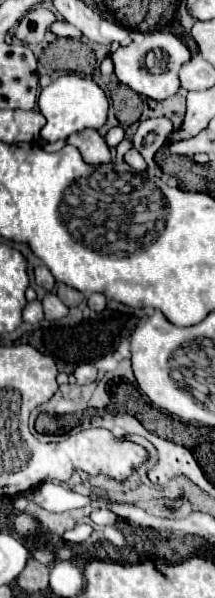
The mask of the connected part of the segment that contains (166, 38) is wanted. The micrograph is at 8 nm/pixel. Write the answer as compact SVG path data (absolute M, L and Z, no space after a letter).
M152 31L144 33L138 41L132 41L126 47L118 47L116 51L108 53L112 63L114 63L114 75L118 77L120 83L132 87L136 93L162 101L172 97L178 89L178 71L186 59L190 59L190 51L184 47L184 43L174 37L168 31Z

